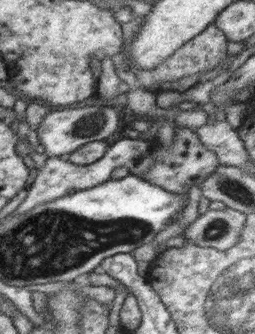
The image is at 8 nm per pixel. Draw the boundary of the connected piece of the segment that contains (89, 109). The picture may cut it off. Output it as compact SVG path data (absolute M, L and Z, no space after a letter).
M100 104L86 105L82 108L50 111L44 116L35 134L46 147L48 157L66 158L80 146L90 141L105 140L118 128L118 112L112 107Z

